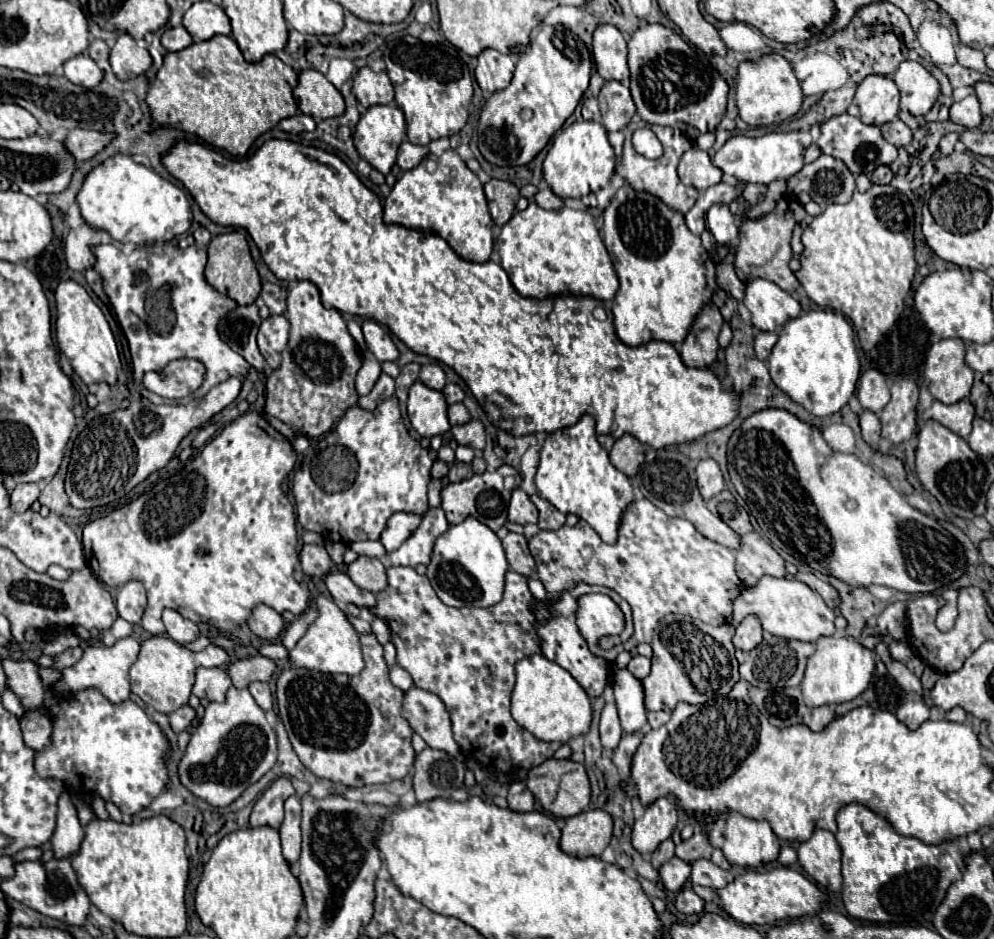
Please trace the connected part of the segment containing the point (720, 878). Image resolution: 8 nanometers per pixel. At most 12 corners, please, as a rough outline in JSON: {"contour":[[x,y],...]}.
{"contour":[[708,859],[692,863],[692,885],[722,889],[734,873]]}

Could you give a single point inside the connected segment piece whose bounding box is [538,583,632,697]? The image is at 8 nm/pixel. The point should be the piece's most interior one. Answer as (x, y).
(561, 642)

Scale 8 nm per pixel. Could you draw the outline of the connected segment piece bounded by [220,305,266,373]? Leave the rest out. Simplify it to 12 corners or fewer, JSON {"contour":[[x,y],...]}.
{"contour":[[256,305],[236,307],[220,323],[222,339],[258,373]]}

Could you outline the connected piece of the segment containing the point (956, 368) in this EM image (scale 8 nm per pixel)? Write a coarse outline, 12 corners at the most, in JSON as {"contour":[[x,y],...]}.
{"contour":[[958,337],[931,345],[924,385],[950,405],[970,395],[974,373]]}

